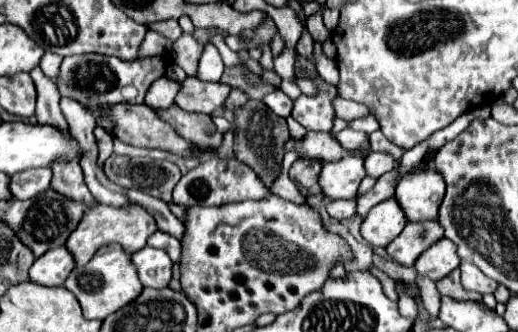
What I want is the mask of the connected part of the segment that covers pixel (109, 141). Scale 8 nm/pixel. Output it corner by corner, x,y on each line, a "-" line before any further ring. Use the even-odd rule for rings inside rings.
96,126
94,135
98,142
98,166
103,169
104,161
113,153
113,136
102,127

